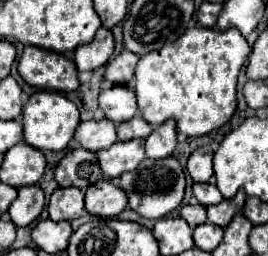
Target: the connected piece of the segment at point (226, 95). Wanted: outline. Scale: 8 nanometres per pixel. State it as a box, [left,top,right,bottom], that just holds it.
[135,26,251,136]

